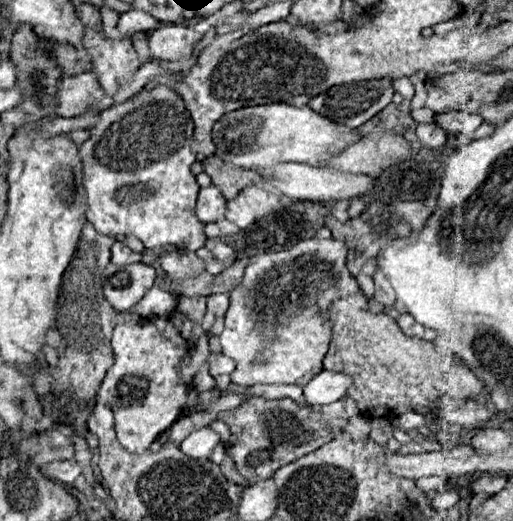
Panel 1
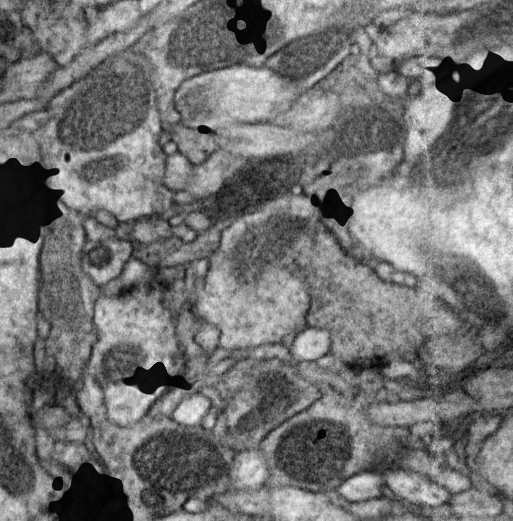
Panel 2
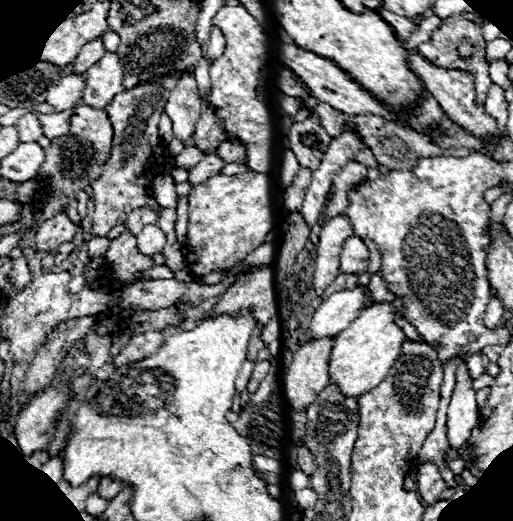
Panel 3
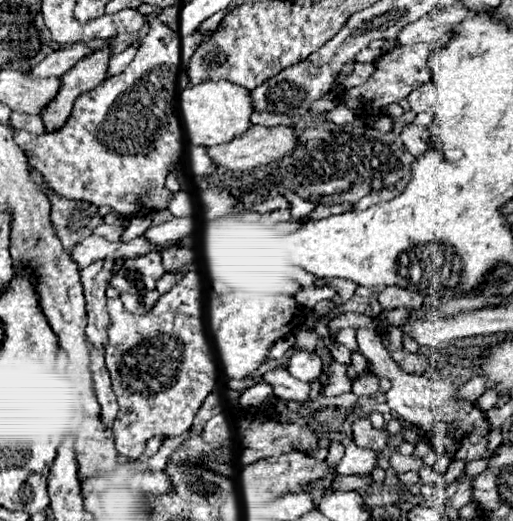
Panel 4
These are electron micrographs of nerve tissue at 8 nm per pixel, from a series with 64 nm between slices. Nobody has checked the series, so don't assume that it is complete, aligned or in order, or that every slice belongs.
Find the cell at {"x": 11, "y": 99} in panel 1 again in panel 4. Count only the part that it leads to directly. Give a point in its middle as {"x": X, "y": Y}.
{"x": 56, "y": 64}

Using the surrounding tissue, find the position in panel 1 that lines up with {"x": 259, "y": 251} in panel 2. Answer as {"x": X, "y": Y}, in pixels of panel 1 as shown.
{"x": 282, "y": 290}

